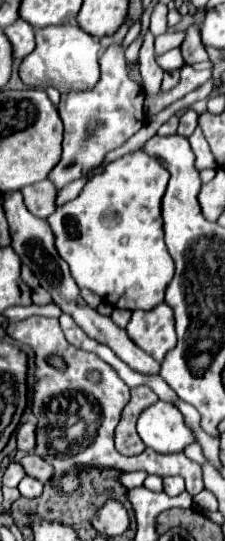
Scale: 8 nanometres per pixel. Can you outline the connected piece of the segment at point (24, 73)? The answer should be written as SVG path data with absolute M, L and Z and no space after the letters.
M75 24L47 26L37 34L37 48L23 58L19 76L25 84L35 88L53 86L59 92L91 90L99 82L99 40Z

